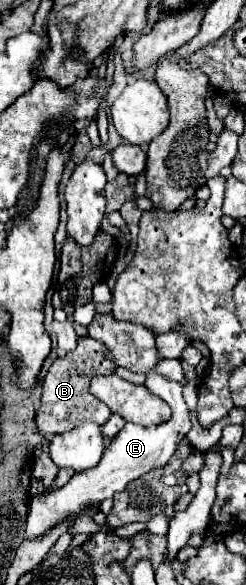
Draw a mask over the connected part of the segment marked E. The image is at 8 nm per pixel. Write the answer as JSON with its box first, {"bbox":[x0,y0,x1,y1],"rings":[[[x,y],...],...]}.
{"bbox":[25,370,191,538],"rings":[[[153,370],[147,374],[145,386],[149,392],[157,394],[163,398],[169,408],[171,408],[171,418],[169,422],[161,426],[151,426],[151,428],[131,428],[125,426],[105,448],[105,456],[101,456],[101,462],[85,472],[77,472],[65,486],[61,488],[51,488],[49,492],[37,494],[29,502],[29,516],[27,516],[27,526],[25,526],[25,536],[27,538],[41,538],[47,532],[51,532],[57,524],[61,524],[67,518],[79,516],[85,510],[93,508],[95,504],[101,504],[107,498],[113,498],[115,492],[123,492],[125,486],[143,476],[145,472],[159,468],[169,462],[169,458],[175,454],[177,444],[185,438],[185,434],[191,430],[191,420],[189,420],[189,408],[183,400],[183,386],[173,380],[165,380],[163,376],[157,376]]]}

